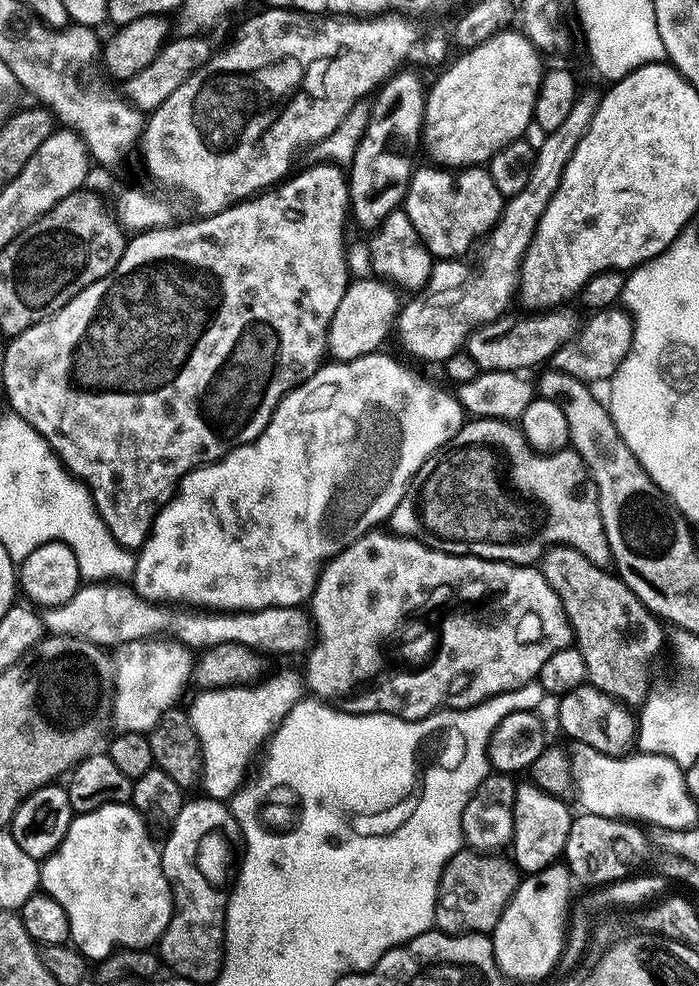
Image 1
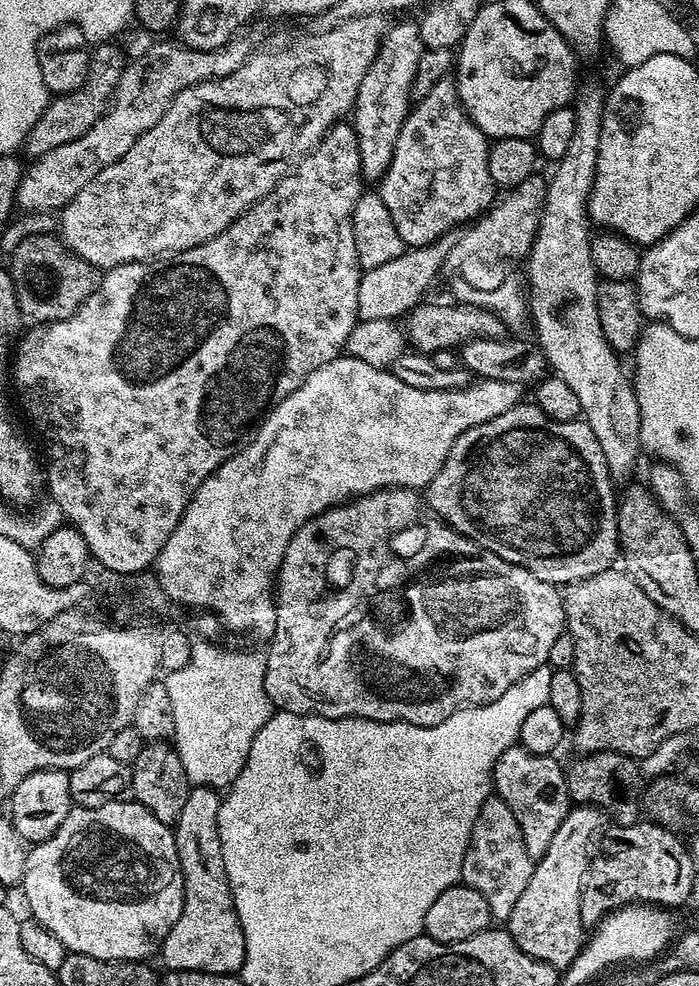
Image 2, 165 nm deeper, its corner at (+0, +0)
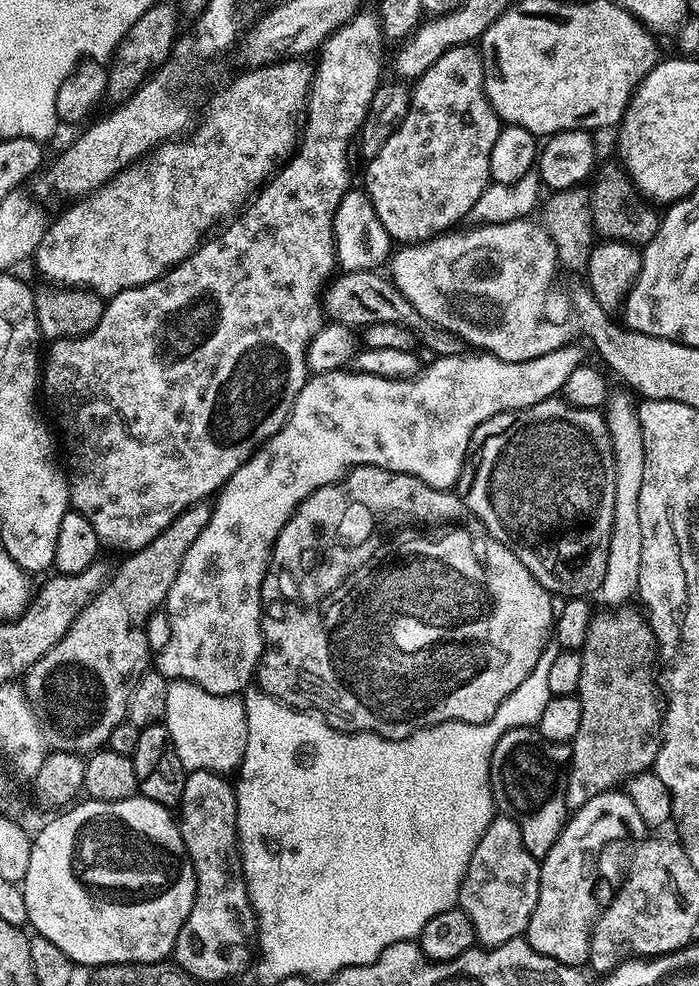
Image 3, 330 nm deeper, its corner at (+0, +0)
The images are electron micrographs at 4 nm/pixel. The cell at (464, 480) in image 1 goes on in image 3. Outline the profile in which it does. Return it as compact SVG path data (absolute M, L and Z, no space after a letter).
M563 398L543 400L537 404L531 404L529 408L518 408L515 412L499 412L494 414L482 426L478 426L472 435L471 455L476 456L476 469L472 472L472 485L468 488L466 503L468 509L476 515L486 526L488 533L505 547L534 574L537 582L547 592L551 592L556 598L588 598L599 593L602 586L602 578L606 578L606 558L610 550L610 534L614 526L614 488L616 486L616 471L614 470L614 450L610 440L608 421L595 408L575 408Z

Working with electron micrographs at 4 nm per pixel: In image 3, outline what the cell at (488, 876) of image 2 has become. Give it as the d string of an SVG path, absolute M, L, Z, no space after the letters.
M493 816L490 826L486 826L486 834L482 834L478 846L474 846L470 866L466 866L466 874L460 883L458 907L472 923L477 941L485 948L497 948L502 946L502 942L521 939L528 931L534 906L538 906L539 889L540 861L532 857L526 846L522 846L522 833L518 831L517 824L505 816Z

